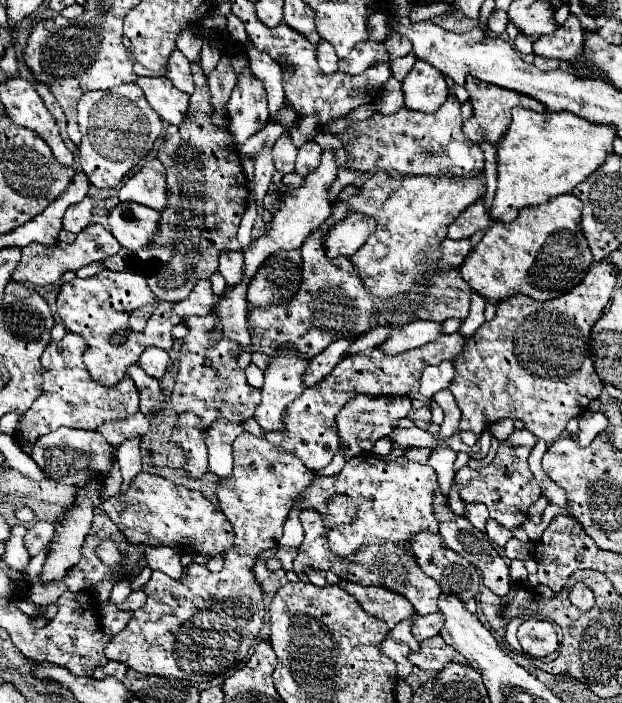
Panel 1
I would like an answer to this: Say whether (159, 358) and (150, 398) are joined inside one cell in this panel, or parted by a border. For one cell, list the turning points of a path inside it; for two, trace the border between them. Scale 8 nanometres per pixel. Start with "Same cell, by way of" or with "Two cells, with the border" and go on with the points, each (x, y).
Two cells, with the border (138, 363), (139, 366), (149, 376), (158, 379)

